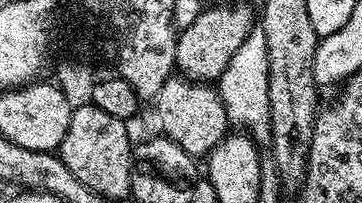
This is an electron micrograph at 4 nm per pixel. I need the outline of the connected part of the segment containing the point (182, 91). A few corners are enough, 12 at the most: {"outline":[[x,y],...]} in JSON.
{"outline":[[177,73],[152,106],[161,134],[209,156],[232,127],[217,86]]}

